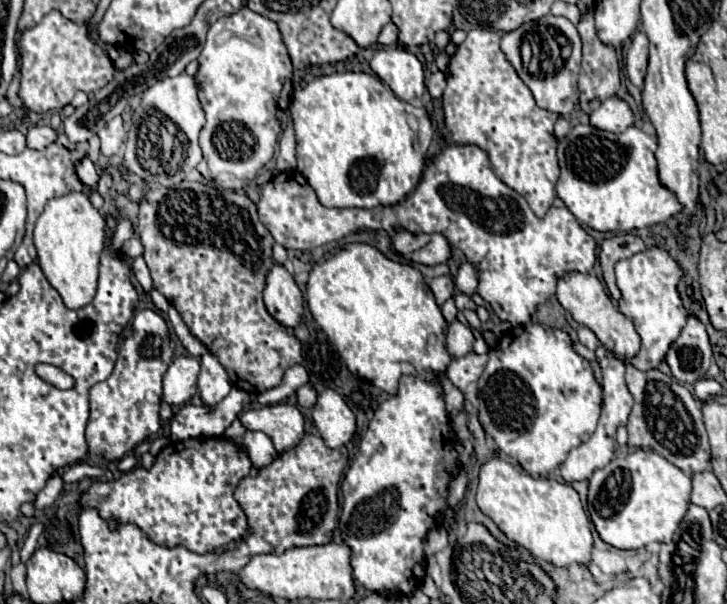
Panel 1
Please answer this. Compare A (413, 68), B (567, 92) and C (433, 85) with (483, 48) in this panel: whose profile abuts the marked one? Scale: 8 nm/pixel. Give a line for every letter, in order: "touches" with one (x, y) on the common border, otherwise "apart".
A: apart
B: touches (523, 81)
C: touches (446, 86)

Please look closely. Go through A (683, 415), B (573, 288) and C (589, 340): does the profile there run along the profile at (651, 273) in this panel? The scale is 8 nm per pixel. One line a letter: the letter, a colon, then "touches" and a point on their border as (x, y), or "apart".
A: touches (641, 369)
B: touches (633, 327)
C: apart

